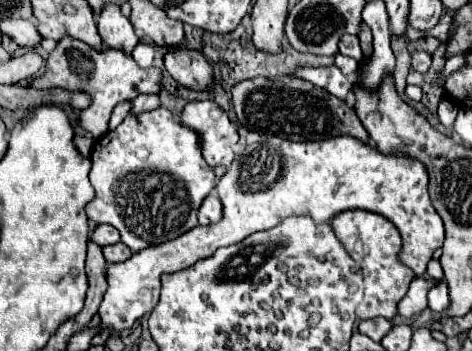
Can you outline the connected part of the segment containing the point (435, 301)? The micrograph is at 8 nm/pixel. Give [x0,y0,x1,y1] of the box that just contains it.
[429,278,449,312]

